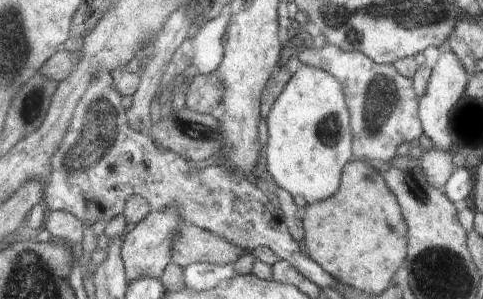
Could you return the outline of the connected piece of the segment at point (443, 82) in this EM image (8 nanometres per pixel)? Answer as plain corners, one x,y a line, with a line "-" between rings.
444,53
432,67
432,72
425,90
419,100
421,113
422,130
433,143
435,150
449,152
451,149
451,139
447,131
447,121
449,121
449,111
453,103
461,100
461,93
467,85
467,70
460,62
460,59
453,53

